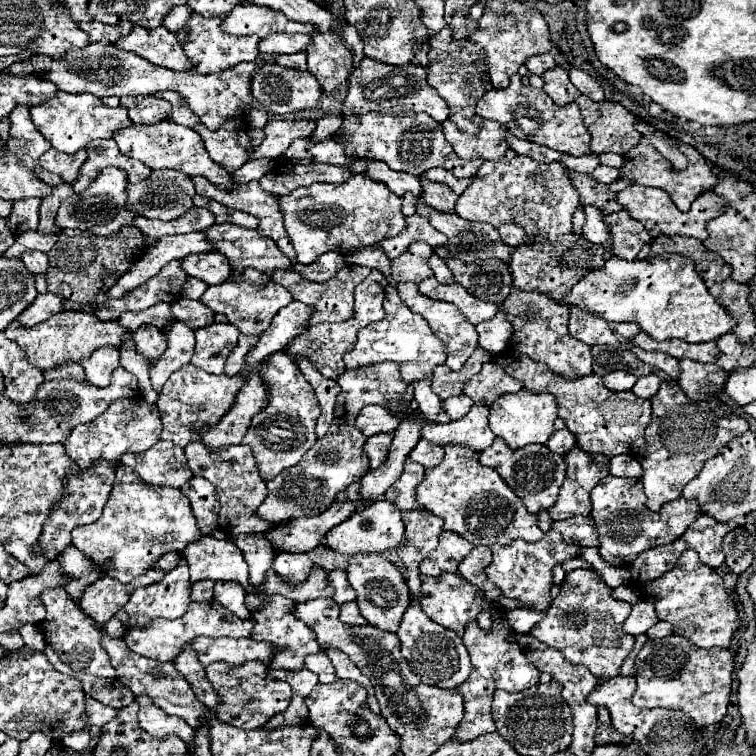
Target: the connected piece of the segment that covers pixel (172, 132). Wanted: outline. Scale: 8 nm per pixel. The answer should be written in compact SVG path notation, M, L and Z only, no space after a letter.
M157 122L153 126L143 126L143 124L133 124L117 134L113 134L113 140L117 142L119 150L127 154L133 160L141 160L145 166L159 170L159 168L173 168L177 172L185 172L187 176L205 176L211 184L217 188L233 188L233 178L225 168L221 168L217 162L209 158L205 152L201 136L187 128L187 126L177 126L173 122Z

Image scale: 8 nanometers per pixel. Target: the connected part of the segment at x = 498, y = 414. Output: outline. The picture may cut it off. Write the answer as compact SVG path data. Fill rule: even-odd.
M521 390L517 394L499 396L497 402L489 410L489 428L495 436L503 438L509 448L523 448L531 442L545 444L553 434L553 422L557 418L557 402L551 394L533 394L529 390Z

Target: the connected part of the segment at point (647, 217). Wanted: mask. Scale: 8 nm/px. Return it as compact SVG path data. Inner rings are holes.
M629 186L625 188L623 192L617 194L617 202L623 206L623 210L629 212L629 216L633 216L635 220L641 220L647 228L647 232L651 234L651 238L657 238L657 236L693 236L701 242L707 240L707 230L705 230L705 224L719 216L723 204L721 204L721 198L713 192L713 190L705 190L701 192L701 196L697 196L697 200L691 204L691 210L689 212L679 212L677 206L671 202L669 194L661 188L645 188L645 186Z

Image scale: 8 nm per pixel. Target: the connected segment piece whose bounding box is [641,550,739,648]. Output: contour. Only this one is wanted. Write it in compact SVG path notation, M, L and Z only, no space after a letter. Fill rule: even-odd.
M685 550L673 570L645 584L641 592L643 598L657 608L659 620L669 622L673 626L673 634L687 638L697 648L729 648L731 636L739 628L735 604L725 592L721 576L713 568L705 568L693 550ZM669 592L675 594L669 598Z

